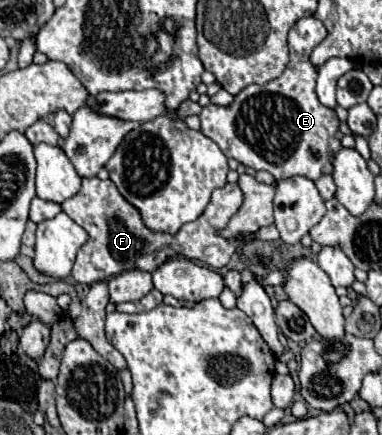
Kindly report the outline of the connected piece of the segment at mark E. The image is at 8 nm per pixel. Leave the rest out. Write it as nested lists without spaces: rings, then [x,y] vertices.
[[[315,17],[299,19],[289,31],[289,63],[281,77],[265,85],[249,85],[227,107],[207,105],[201,111],[201,131],[213,139],[225,157],[233,157],[239,163],[265,169],[277,181],[303,175],[319,179],[319,175],[331,173],[331,155],[339,151],[341,143],[335,139],[339,119],[333,109],[319,103],[315,93],[317,69],[311,63],[311,51],[325,39],[327,29]]]

